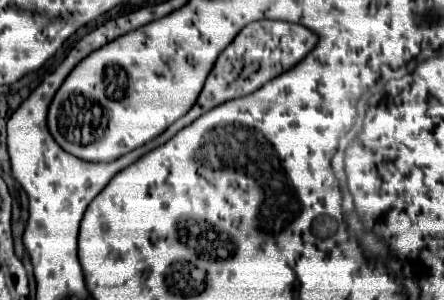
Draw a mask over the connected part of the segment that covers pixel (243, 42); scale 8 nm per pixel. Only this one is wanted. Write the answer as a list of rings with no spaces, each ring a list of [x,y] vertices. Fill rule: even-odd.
[[[256,21],[256,23],[246,25],[236,35],[236,39],[220,53],[214,69],[210,71],[210,75],[206,79],[206,85],[204,85],[196,105],[184,115],[184,127],[224,101],[254,93],[270,79],[292,69],[316,45],[318,45],[318,35],[310,29],[306,29],[304,25],[286,23],[286,21]]]

